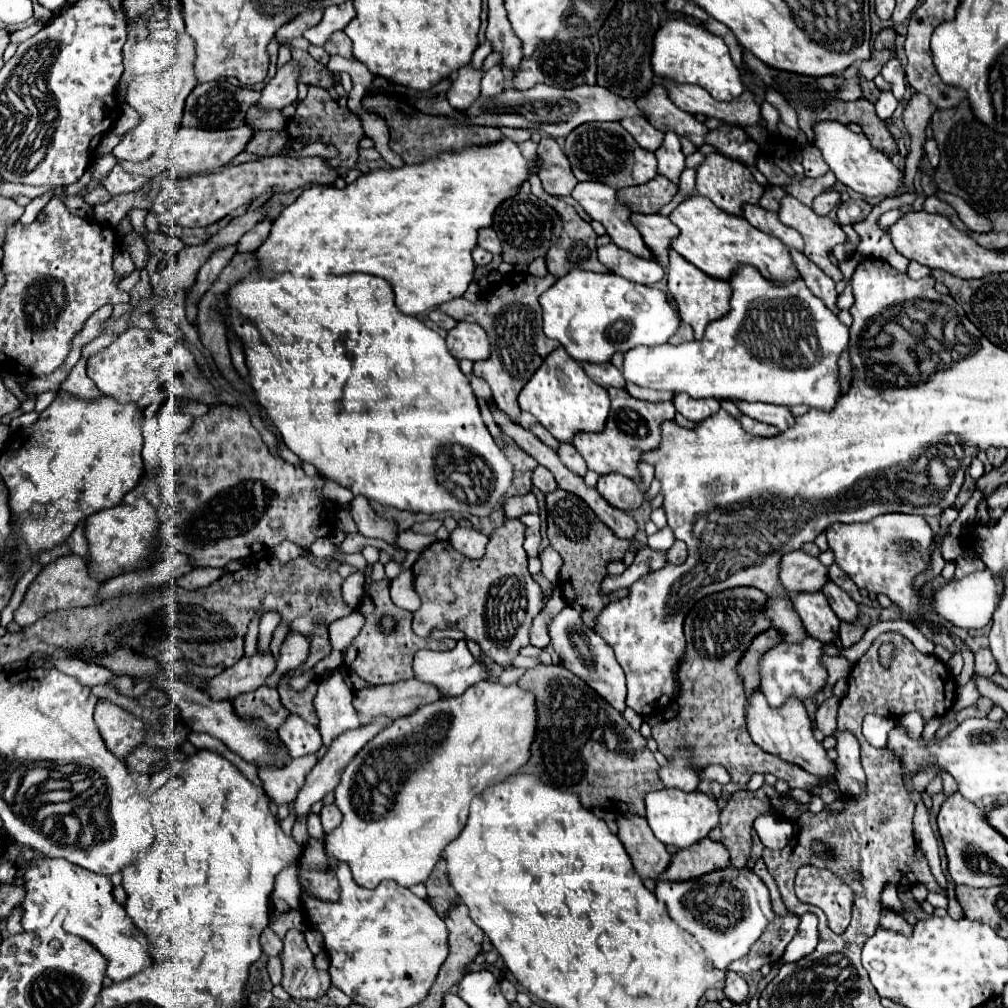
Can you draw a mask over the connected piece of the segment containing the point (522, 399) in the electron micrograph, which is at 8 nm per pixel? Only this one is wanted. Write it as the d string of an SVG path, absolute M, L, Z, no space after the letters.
M563 347L555 349L549 359L539 367L537 375L525 385L525 391L519 395L519 405L523 411L529 411L555 439L561 443L573 443L577 433L599 433L605 427L609 415L609 395L607 389L593 383L583 367L567 355Z

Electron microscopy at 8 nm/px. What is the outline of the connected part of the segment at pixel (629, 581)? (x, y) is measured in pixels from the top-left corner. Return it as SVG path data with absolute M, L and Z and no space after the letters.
M641 549L635 555L635 561L629 569L625 569L623 575L609 575L601 587L605 591L613 591L617 587L631 587L635 581L639 581L643 575L659 571L661 567L667 565L667 551L655 551L655 549Z

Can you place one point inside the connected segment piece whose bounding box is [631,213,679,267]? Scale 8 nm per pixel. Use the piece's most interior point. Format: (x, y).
(658, 232)

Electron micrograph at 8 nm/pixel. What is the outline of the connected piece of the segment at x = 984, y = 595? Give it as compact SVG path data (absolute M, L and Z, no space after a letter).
M983 569L983 571L971 573L963 579L953 579L951 583L937 587L931 597L931 611L959 629L965 629L965 631L983 629L991 621L1001 595L1003 595L1003 579L995 573L991 573L989 569Z

